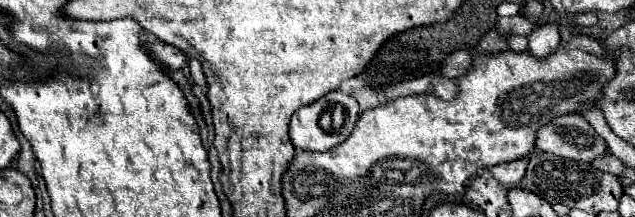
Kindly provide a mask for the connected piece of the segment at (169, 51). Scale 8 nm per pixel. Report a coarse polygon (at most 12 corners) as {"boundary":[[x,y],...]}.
{"boundary":[[146,42],[164,68],[186,68],[186,54],[166,42]]}

